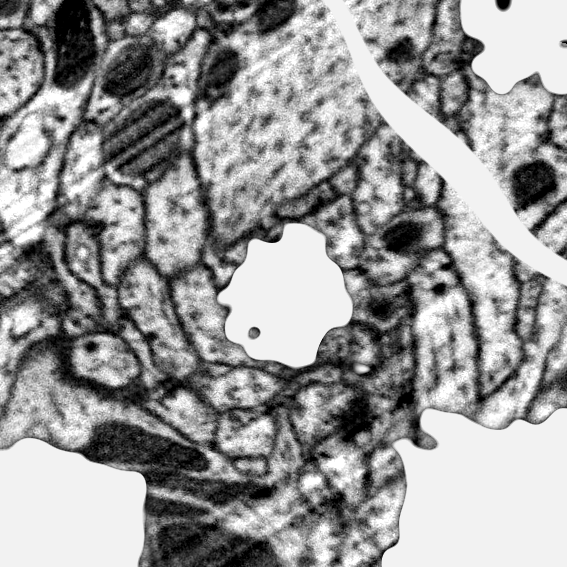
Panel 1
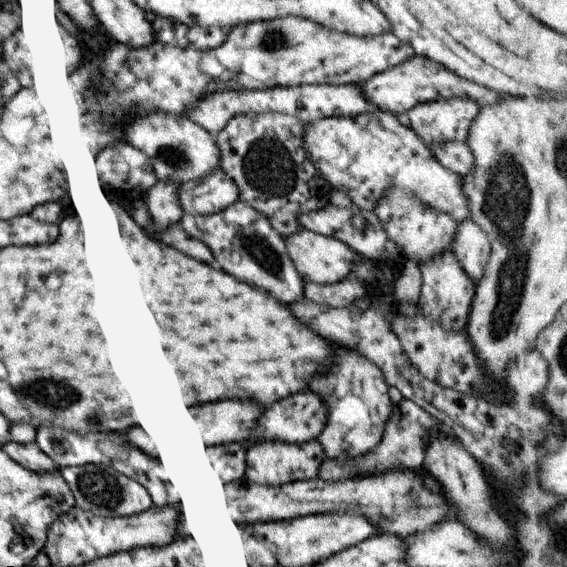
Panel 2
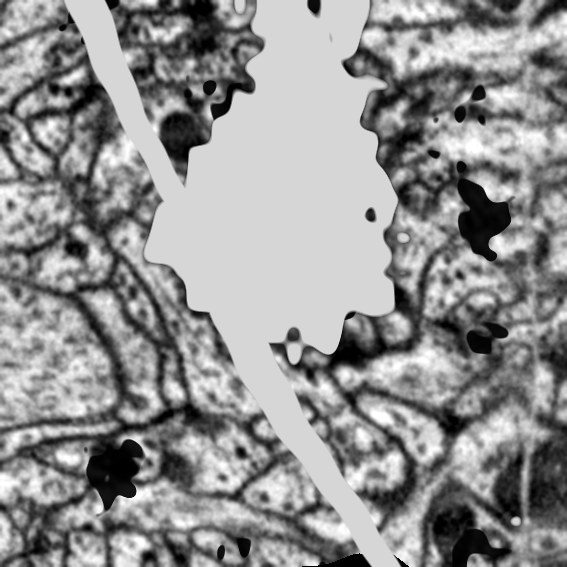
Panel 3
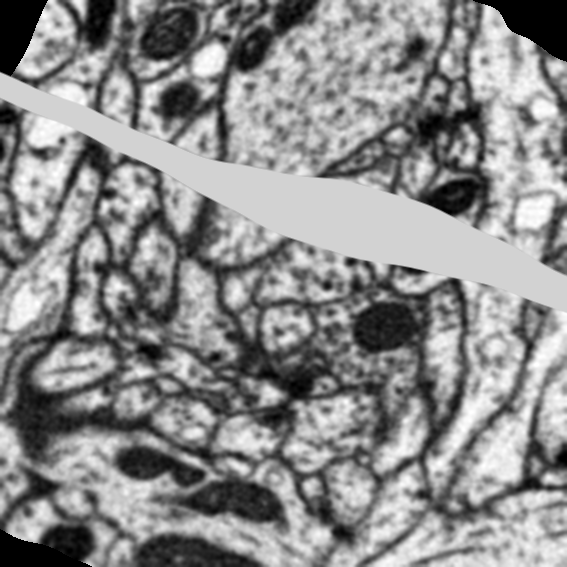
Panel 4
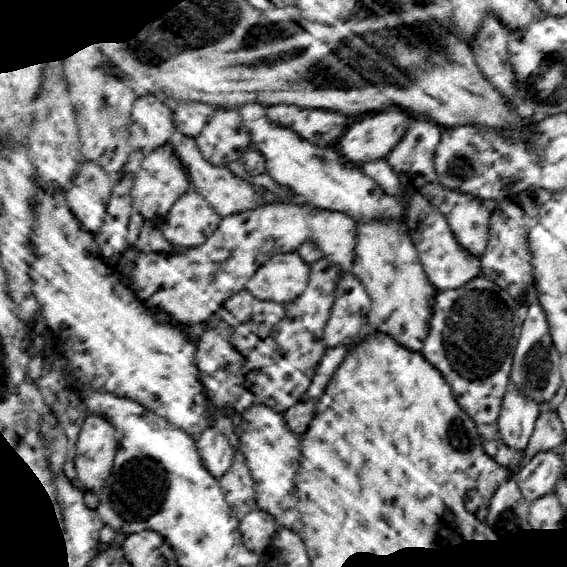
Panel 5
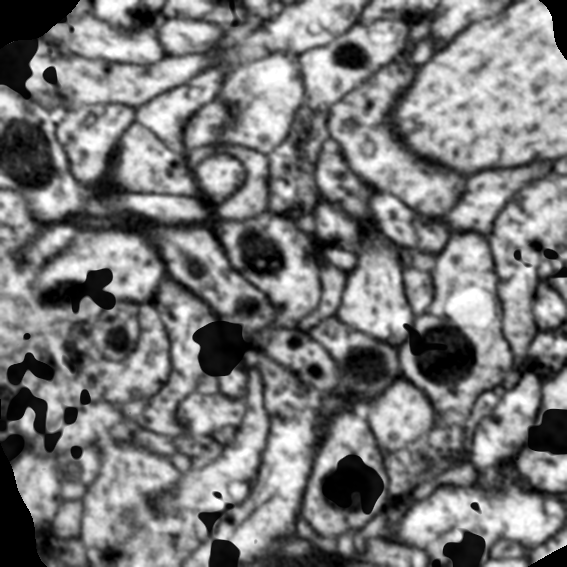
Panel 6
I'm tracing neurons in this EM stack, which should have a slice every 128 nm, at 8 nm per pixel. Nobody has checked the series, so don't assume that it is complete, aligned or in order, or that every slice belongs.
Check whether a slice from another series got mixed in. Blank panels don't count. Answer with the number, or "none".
none

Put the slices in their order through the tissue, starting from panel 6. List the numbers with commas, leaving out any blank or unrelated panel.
6, 3, 5, 1, 4, 2

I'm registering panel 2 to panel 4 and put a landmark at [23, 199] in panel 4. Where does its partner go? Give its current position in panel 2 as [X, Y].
[317, 552]

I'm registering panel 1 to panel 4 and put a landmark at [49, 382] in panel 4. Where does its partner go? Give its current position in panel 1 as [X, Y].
[59, 377]

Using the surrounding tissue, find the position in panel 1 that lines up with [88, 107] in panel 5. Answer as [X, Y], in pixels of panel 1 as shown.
[332, 552]

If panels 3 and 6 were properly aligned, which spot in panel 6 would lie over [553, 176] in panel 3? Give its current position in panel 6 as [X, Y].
[104, 498]

